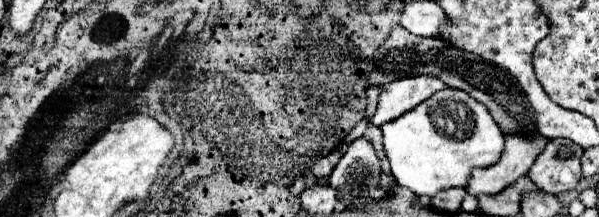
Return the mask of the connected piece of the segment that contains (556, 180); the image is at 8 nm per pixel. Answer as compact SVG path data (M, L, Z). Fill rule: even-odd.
M565 138L549 140L529 170L531 180L547 194L573 190L581 180L583 148Z

